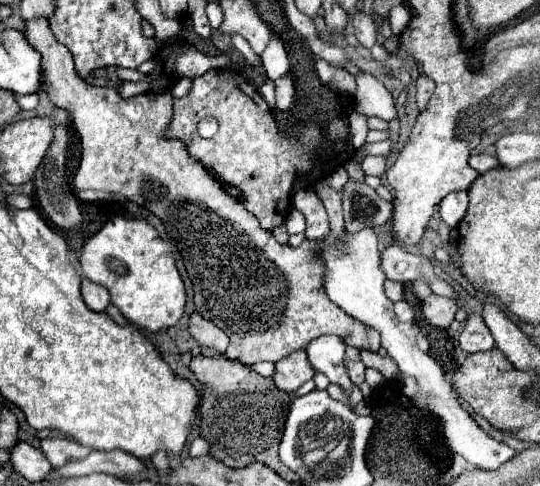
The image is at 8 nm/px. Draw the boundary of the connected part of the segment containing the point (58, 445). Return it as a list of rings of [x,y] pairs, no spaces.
[[[42,439],[40,441],[40,451],[46,455],[52,467],[62,467],[68,461],[84,459],[92,449],[86,445],[80,445],[78,441],[72,439]]]

